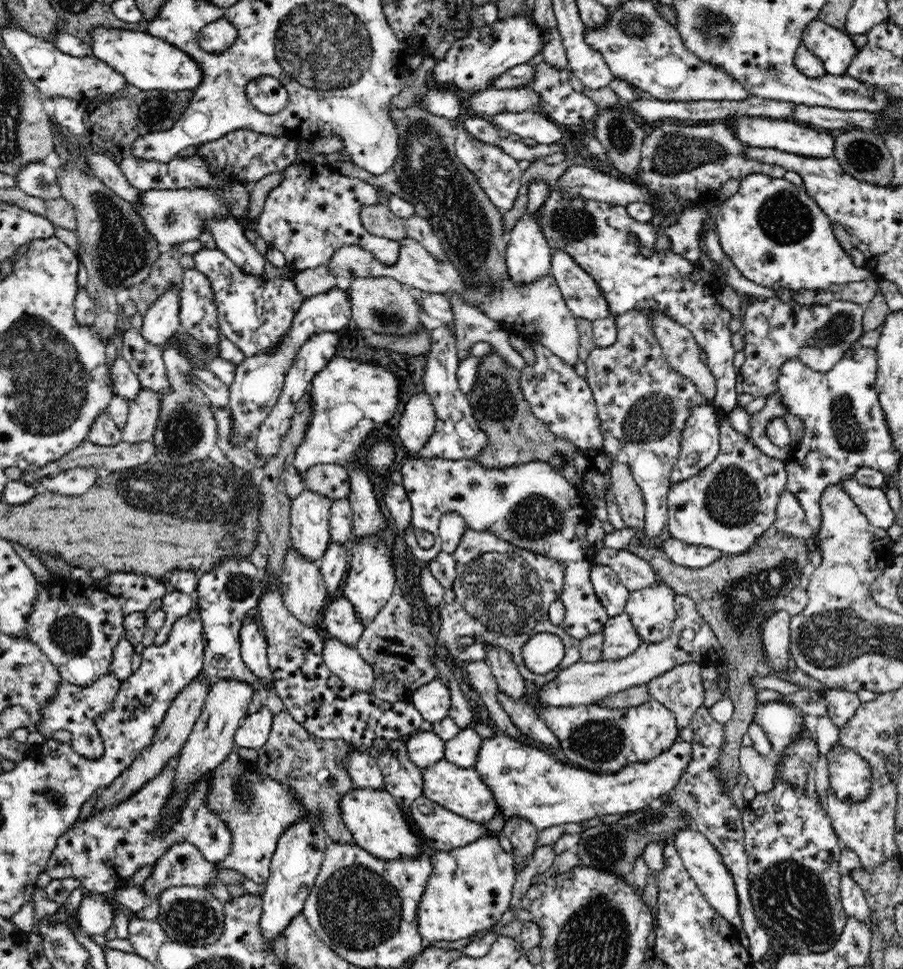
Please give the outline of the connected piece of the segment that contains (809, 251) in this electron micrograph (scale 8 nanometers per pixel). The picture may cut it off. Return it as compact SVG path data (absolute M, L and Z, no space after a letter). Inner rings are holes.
M750 174L740 180L740 188L732 196L718 202L715 223L719 243L724 254L733 262L746 280L770 288L772 284L788 289L821 290L830 284L848 284L861 280L876 279L866 266L856 267L833 233L832 221L808 195L803 186L782 178L772 178L765 174Z

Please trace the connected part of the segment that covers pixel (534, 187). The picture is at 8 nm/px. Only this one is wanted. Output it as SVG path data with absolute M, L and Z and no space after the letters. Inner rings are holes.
M530 182L527 210L524 216L515 224L513 229L506 234L506 264L507 276L514 284L532 284L538 278L551 274L552 252L544 238L540 225L537 223L537 210L543 207L547 196L550 194L552 186L545 182Z

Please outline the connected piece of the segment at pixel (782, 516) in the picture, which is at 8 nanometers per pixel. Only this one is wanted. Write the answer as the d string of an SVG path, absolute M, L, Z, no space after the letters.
M787 489L782 492L776 506L776 520L772 529L793 537L808 539L812 535L812 527L807 521L805 510L799 500Z

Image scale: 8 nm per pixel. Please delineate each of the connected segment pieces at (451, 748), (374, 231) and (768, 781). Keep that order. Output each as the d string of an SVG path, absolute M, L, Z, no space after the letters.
M472 726L461 729L456 737L445 742L445 759L460 768L472 768L482 741Z
M376 203L361 208L363 227L375 237L394 241L406 238L407 219L396 216L388 204Z
M753 746L742 747L739 766L756 789L756 793L768 792L774 788L777 774L773 755L762 756Z

